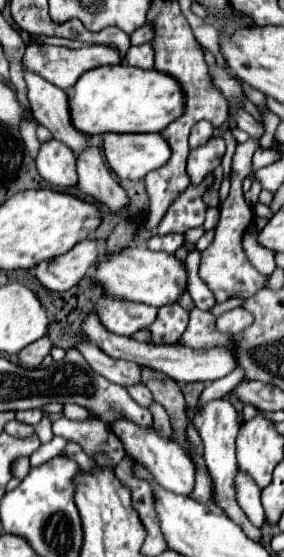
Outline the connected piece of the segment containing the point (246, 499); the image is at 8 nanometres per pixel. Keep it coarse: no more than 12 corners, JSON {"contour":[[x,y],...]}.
{"contour":[[237,473],[237,503],[255,527],[263,525],[261,489]]}

